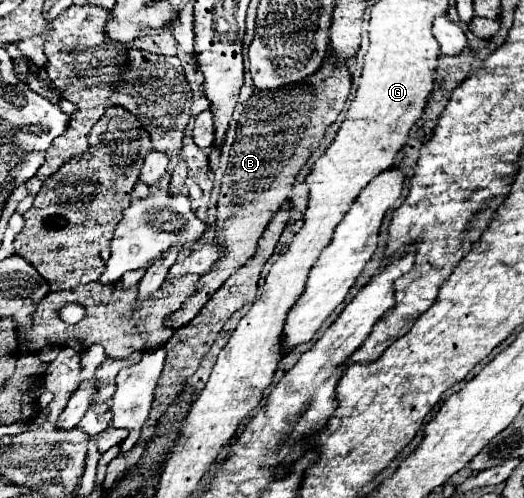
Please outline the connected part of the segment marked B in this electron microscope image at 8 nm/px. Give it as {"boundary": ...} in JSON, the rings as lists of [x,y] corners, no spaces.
{"boundary":[[[331,52],[321,70],[307,82],[301,82],[299,88],[281,88],[281,92],[253,92],[251,84],[243,84],[227,132],[227,142],[231,142],[229,164],[221,178],[217,202],[215,244],[219,246],[219,258],[213,268],[199,278],[195,294],[185,300],[185,304],[173,316],[165,318],[167,328],[177,330],[187,326],[217,292],[217,288],[253,256],[261,232],[275,216],[277,208],[285,202],[295,176],[305,166],[307,158],[319,150],[325,130],[343,110],[349,88],[349,70],[343,64],[333,66]]]}

